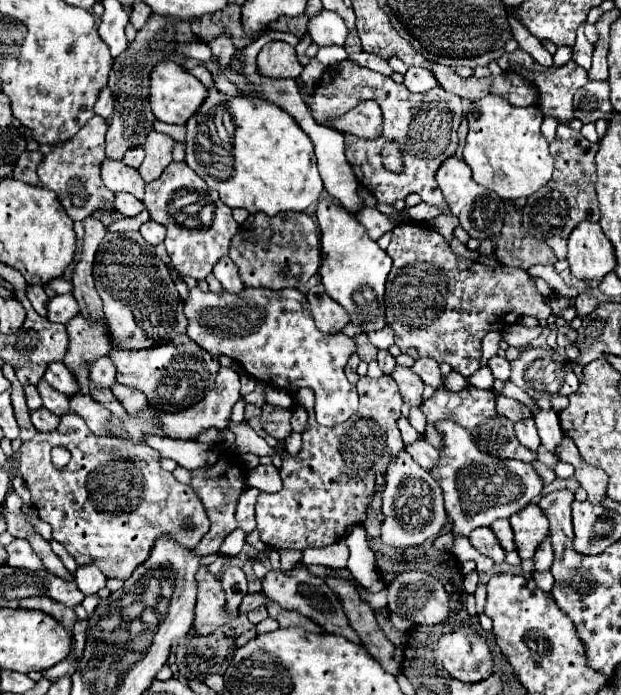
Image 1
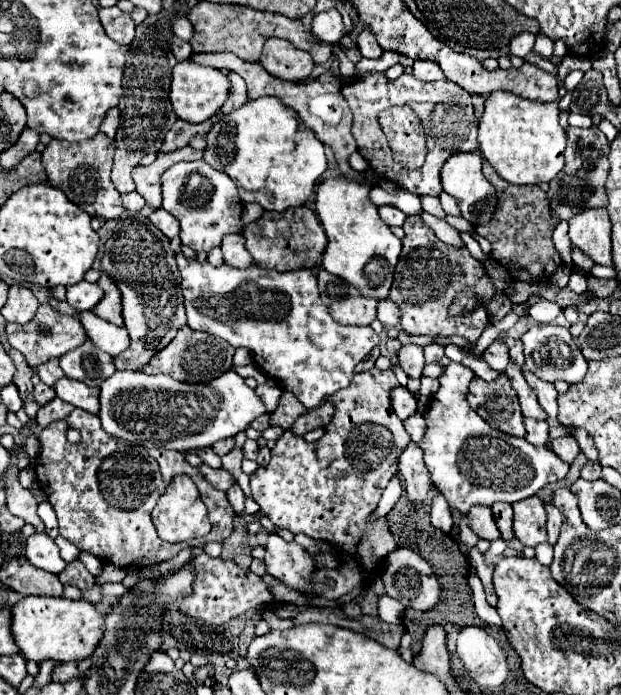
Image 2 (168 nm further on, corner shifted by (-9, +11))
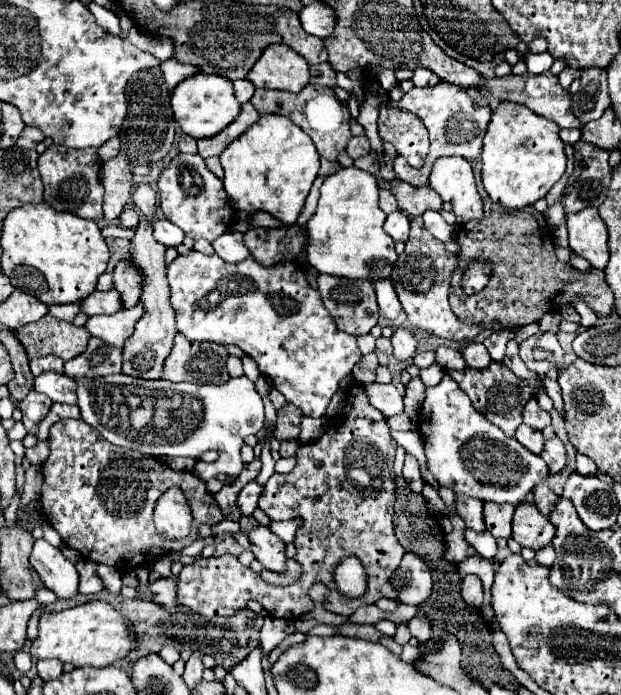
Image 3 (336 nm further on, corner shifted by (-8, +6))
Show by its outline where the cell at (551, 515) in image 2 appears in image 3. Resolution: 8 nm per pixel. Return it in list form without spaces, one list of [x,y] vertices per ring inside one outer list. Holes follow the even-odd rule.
[[[538,485],[538,489],[534,489],[534,503],[546,517],[550,517],[550,513],[552,513],[554,505],[558,503],[558,499],[560,497],[554,495],[548,485]]]

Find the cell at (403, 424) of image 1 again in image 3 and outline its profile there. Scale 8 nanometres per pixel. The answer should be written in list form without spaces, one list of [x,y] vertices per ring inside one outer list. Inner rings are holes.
[[[370,383],[364,387],[368,397],[370,397],[370,403],[382,411],[386,417],[392,417],[392,415],[400,415],[404,413],[404,401],[402,401],[402,395],[398,393],[398,389],[390,383],[390,385],[382,385],[382,383]]]

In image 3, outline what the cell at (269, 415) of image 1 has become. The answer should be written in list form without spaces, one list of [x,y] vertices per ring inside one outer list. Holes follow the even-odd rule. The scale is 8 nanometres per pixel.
[[[286,403],[282,409],[278,409],[278,421],[274,429],[274,437],[284,441],[284,439],[296,439],[300,435],[300,421],[302,413],[298,411],[296,405]]]

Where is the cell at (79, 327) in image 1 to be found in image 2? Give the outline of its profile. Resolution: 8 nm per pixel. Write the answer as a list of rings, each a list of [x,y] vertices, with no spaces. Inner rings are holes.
[[[101,272],[101,278],[99,278],[97,284],[105,290],[105,296],[103,296],[103,300],[93,308],[95,314],[103,316],[105,320],[109,320],[109,322],[115,324],[115,326],[123,324],[123,314],[121,314],[121,310],[123,310],[123,306],[121,306],[121,292],[119,292],[117,284],[111,280],[111,276],[107,276],[107,272]]]

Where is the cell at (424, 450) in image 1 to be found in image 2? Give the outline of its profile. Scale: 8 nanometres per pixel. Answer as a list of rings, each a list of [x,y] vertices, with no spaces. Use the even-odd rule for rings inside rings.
[[[415,412],[415,414],[411,414],[405,422],[403,422],[403,426],[405,426],[405,430],[407,430],[407,434],[411,436],[411,440],[413,442],[419,442],[419,440],[423,440],[423,434],[425,434],[425,420],[423,420],[423,416],[419,414],[419,412]]]

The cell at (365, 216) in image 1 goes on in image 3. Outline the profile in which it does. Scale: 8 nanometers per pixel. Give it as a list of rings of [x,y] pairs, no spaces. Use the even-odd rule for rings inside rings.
[[[394,211],[388,215],[384,223],[384,231],[394,239],[394,241],[406,241],[408,239],[408,227],[410,219],[402,211]]]

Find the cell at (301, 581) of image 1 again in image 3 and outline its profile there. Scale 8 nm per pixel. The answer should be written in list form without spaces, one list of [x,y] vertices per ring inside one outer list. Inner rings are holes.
[[[256,527],[248,535],[254,557],[270,571],[284,573],[286,571],[286,543],[274,535],[268,527]]]

